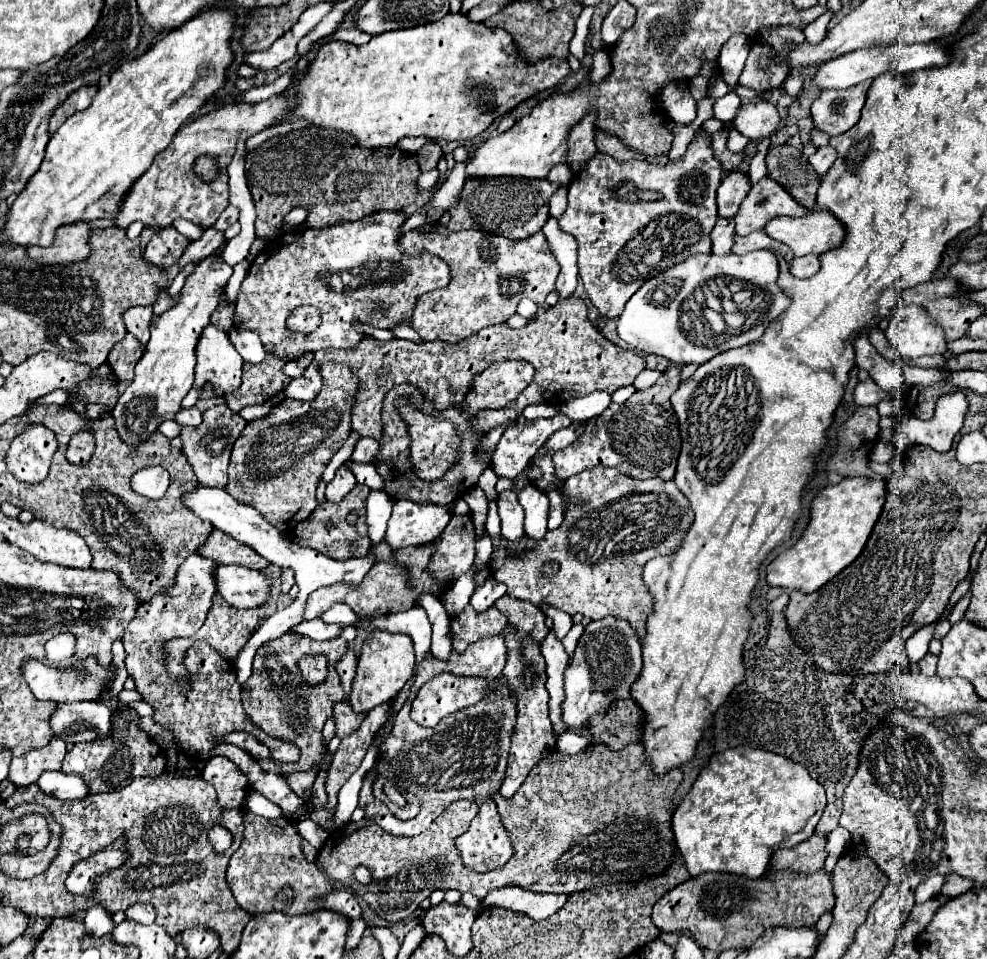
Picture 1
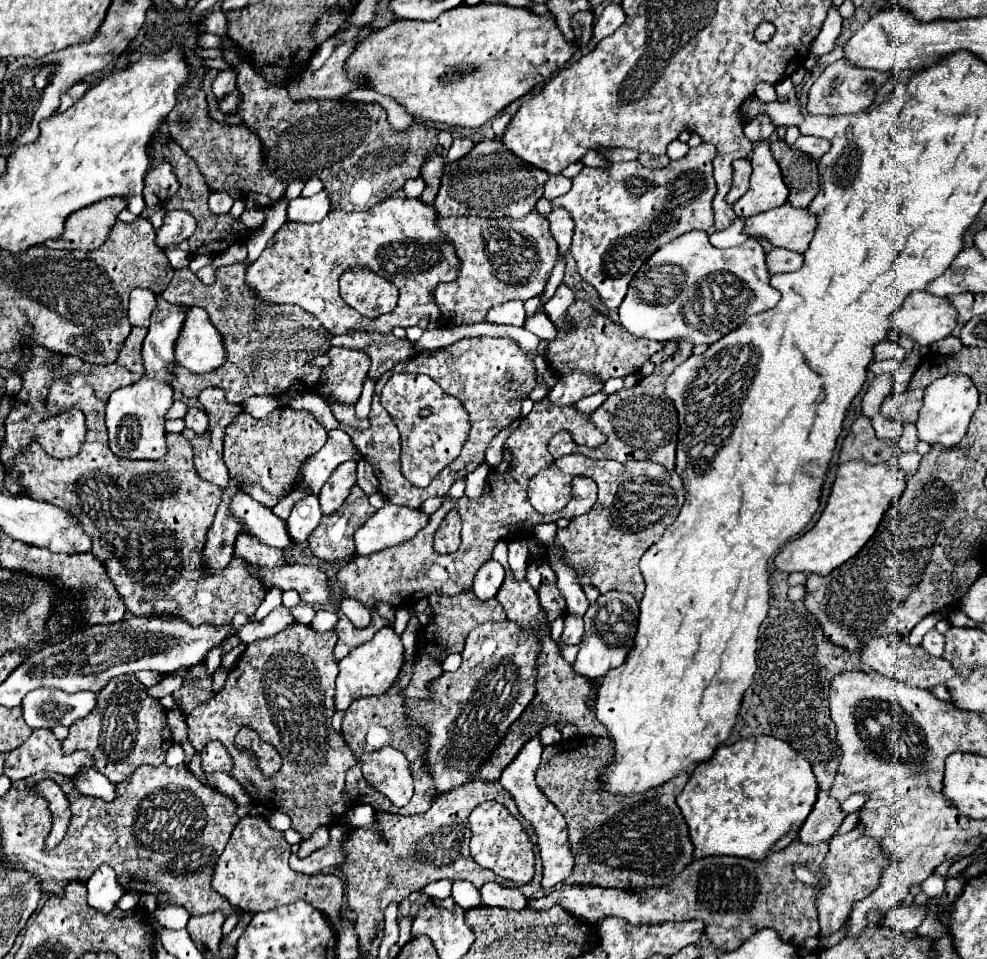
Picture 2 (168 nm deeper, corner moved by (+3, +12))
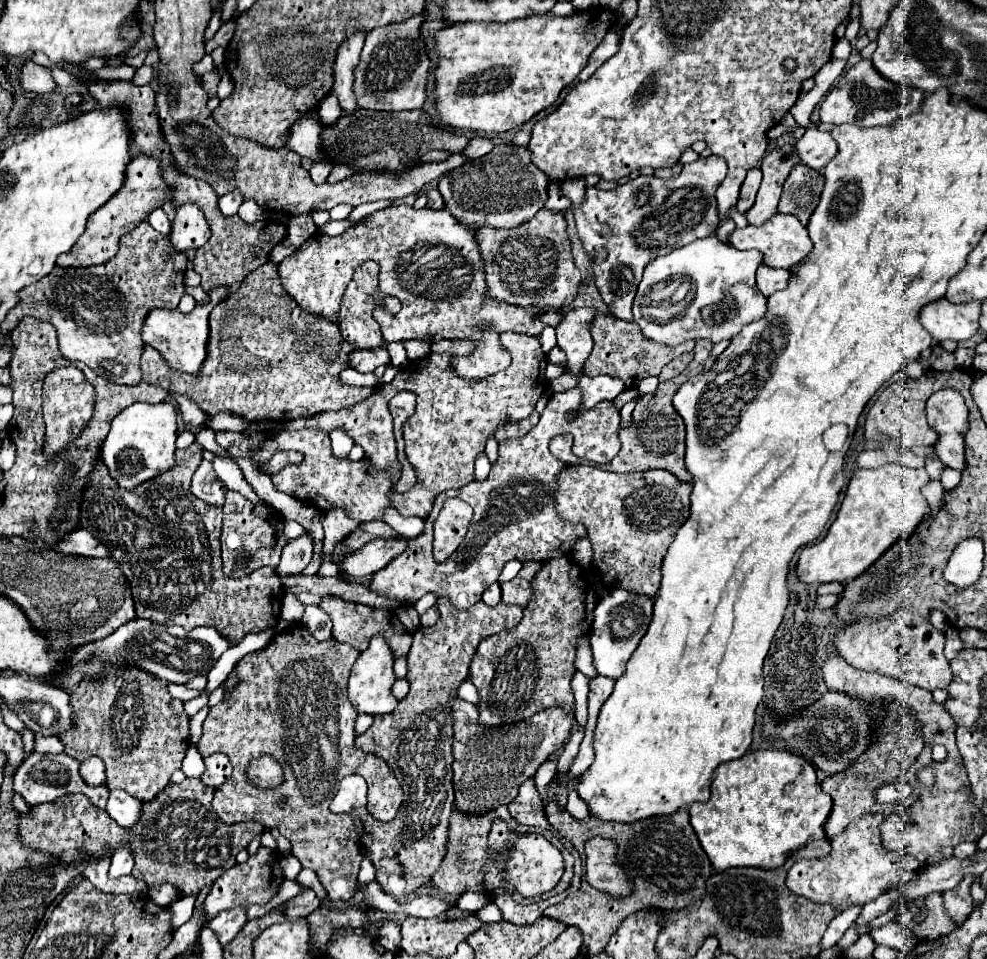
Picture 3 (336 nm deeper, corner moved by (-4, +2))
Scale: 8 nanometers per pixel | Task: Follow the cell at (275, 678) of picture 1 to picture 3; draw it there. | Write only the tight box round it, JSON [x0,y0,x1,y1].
[198,623,402,903]

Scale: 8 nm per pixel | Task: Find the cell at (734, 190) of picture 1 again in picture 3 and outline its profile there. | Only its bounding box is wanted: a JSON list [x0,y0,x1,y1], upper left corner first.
[738,167,762,213]

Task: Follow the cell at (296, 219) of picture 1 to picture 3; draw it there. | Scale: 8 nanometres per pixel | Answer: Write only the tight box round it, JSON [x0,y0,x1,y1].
[327,164,356,184]

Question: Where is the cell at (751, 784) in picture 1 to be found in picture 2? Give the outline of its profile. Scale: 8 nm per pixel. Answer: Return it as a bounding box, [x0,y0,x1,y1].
[677,737,817,861]

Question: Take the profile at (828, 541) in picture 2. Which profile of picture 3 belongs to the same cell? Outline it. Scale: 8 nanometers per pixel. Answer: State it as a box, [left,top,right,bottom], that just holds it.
[798,463,932,585]

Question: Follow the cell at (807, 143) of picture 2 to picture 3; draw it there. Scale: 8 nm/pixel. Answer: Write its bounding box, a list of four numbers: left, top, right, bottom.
[796,127,838,171]

